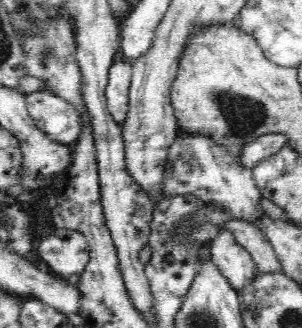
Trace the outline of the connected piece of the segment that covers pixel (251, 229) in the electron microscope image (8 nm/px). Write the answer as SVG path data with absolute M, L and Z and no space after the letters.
M229 220L223 224L223 227L229 229L229 232L233 233L235 241L251 254L251 259L255 260L255 265L257 265L258 273L284 272L267 237L249 220Z

